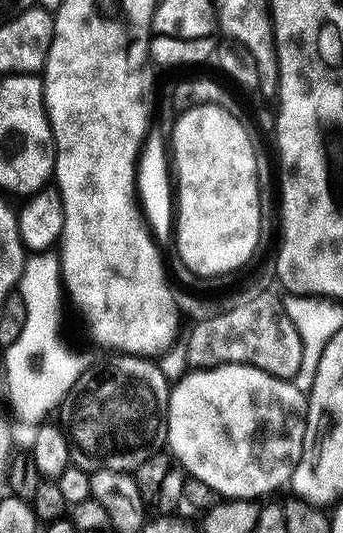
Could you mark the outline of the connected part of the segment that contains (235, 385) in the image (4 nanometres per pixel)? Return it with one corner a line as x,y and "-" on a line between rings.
231,364
230,366
210,366
207,370
199,370
196,368
190,369
188,371
190,374
185,374
182,376
178,382
174,381
172,383
170,392
169,392
169,411
167,412
167,424
165,425
165,433
167,435
167,446
169,442
169,447
167,447
168,453
172,455
175,459
178,466
181,467
182,470
185,471
186,475
190,479
198,478
199,481
202,482
203,485
206,486
209,490
214,490
217,493
217,496
220,496
222,499
227,498
251,498
254,500
264,499
266,496
264,494
269,494
272,490
277,490
281,485
288,483
290,479
292,479
293,473
295,472
295,464
301,459
301,453
303,452
303,440
305,439
305,421
307,420
307,412
309,411
309,403
307,401
306,391
300,390
294,382
287,378
277,378
274,374
268,374
267,372
263,372
259,368
255,368
254,366
240,366
239,364

